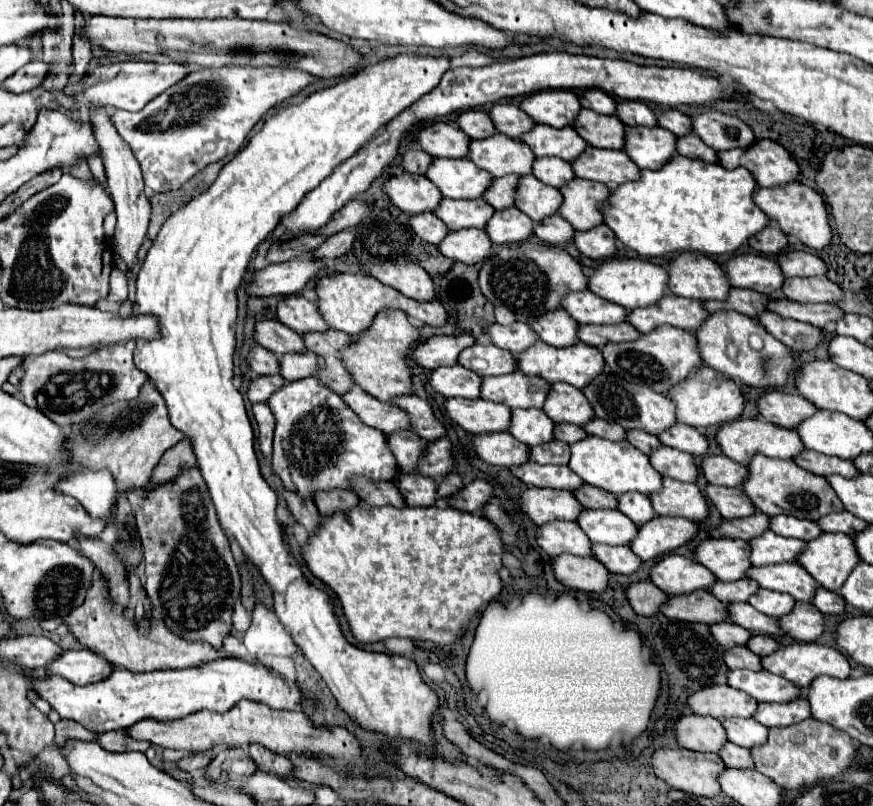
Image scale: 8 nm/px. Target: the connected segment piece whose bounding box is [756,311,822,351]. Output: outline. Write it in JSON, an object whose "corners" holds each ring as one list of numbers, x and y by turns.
{"corners":[[764,311,756,315,756,321,778,341,782,341,792,351,810,351,822,341,822,331,800,321,784,319,776,313]]}

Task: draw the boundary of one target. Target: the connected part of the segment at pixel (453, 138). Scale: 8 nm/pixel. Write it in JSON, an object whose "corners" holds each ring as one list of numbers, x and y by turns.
{"corners":[[430,123,416,131,418,145,432,157,466,157,468,135,452,123]]}

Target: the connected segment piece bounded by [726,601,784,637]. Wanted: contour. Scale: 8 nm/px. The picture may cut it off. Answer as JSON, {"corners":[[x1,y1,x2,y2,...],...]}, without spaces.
{"corners":[[728,603,728,619,744,629,748,629,750,633,764,633,764,635,784,635,776,623,776,619,762,615,760,611,756,611,754,607,750,607,750,603]]}

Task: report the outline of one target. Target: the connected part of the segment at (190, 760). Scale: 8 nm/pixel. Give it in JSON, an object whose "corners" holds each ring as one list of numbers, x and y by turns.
{"corners":[[198,753,198,755,190,755,190,757,184,757,182,761,178,761,178,767,186,773,194,773,202,767,206,767,212,759,212,753]]}

